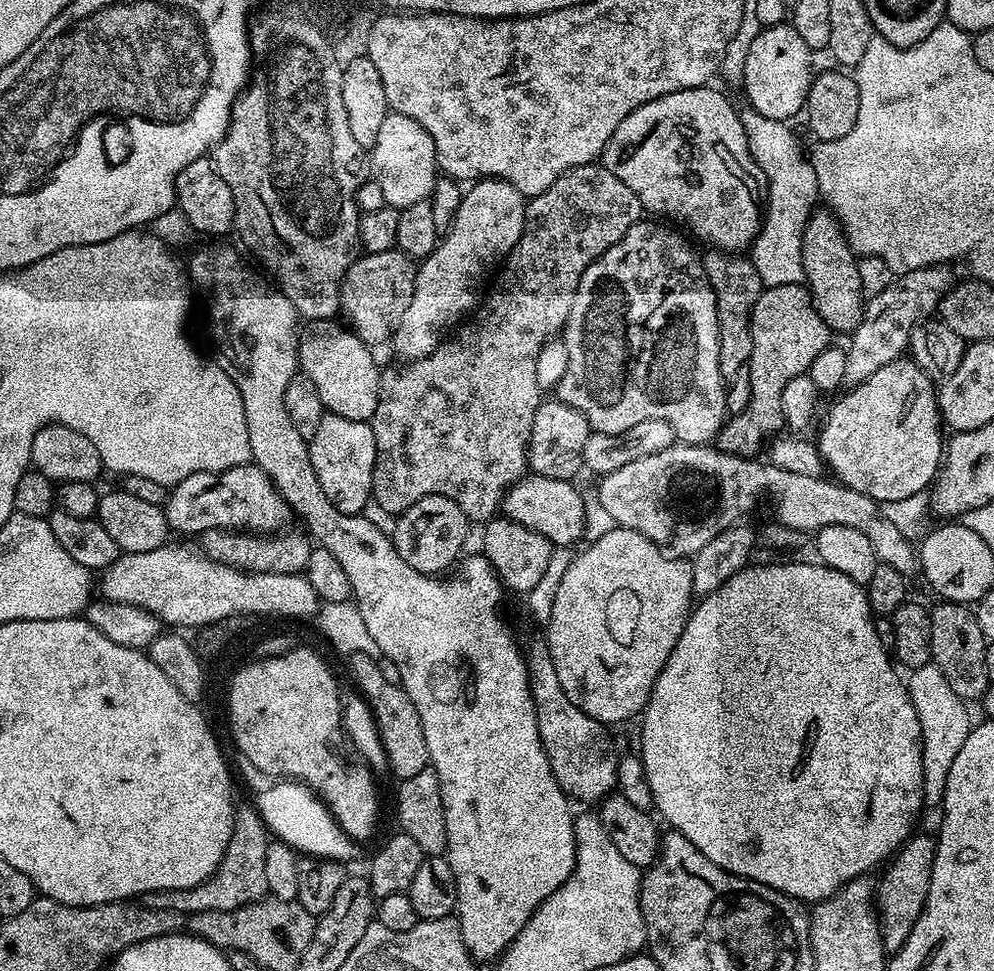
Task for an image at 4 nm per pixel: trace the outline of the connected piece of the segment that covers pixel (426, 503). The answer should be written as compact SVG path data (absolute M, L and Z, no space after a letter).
M427 496L414 502L414 506L395 517L394 524L396 529L391 529L390 543L398 550L402 562L425 574L447 573L447 568L461 559L470 527L468 515L445 496Z

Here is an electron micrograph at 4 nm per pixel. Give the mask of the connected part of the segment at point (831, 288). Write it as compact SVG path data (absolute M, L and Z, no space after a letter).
M827 209L815 211L803 232L803 272L819 316L833 333L851 334L862 320L866 297L861 290L857 259L839 220Z

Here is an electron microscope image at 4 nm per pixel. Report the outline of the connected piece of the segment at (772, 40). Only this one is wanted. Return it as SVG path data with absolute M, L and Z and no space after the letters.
M788 22L760 28L757 33L744 52L744 92L748 95L747 103L766 118L791 121L791 116L799 112L801 115L805 111L808 102L808 91L814 75L813 49L802 42L798 30L794 30Z

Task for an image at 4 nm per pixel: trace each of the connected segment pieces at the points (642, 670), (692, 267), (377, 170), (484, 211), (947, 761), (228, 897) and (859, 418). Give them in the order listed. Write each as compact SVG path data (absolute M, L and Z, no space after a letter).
M612 526L609 529L609 532L602 533L585 552L580 550L575 553L569 570L563 575L562 582L559 583L558 590L555 591L554 608L546 625L546 631L548 631L546 643L550 650L550 658L554 658L554 670L558 670L558 682L562 682L562 690L566 690L566 698L570 698L570 702L574 702L574 706L578 706L578 710L590 714L605 726L620 724L623 720L630 719L631 716L639 717L643 713L652 693L654 682L660 671L666 666L666 658L670 658L678 638L682 638L682 630L688 621L688 613L694 607L692 566L687 559L665 556L663 552L658 550L658 546L654 546L654 542L650 542L650 538L638 534L638 530L619 526Z
M642 218L606 254L602 254L582 274L582 282L578 282L578 294L574 294L574 306L570 306L570 314L564 323L562 339L566 350L566 370L556 383L555 395L566 406L572 406L586 418L589 429L602 434L622 434L622 430L630 430L638 422L646 422L646 418L662 418L662 422L670 422L677 441L682 444L702 444L717 439L718 433L724 427L726 409L724 394L726 381L722 378L718 366L718 310L714 290L706 278L704 261L696 252L675 232L675 227L652 218Z
M389 111L378 130L378 142L374 142L374 146L370 149L370 172L374 177L374 184L376 180L377 186L380 187L380 196L384 199L381 201L389 208L403 210L414 206L414 202L428 200L435 190L438 177L434 138L430 138L430 134L426 134L426 130L418 126L418 122L406 118L406 114Z
M481 178L469 188L463 193L457 214L453 218L452 228L442 236L435 250L423 257L422 263L416 269L414 298L410 298L410 306L406 306L406 310L401 314L390 341L390 348L401 356L401 361L426 358L441 344L442 337L445 335L444 328L455 329L477 307L478 297L485 291L490 277L497 271L501 261L512 251L524 229L526 198L518 190L514 190L510 182Z
M929 662L921 668L911 669L907 673L906 683L910 702L914 702L914 710L918 710L918 726L922 726L922 790L924 803L939 805L944 798L946 778L950 778L950 766L954 766L954 758L958 758L958 750L974 727L974 720L968 717L969 705L958 694L954 694L950 682L946 682L946 674L938 670L938 666Z
M237 807L236 821L222 862L206 882L186 890L154 892L150 896L153 908L169 908L175 912L205 912L206 910L235 910L269 895L266 882L266 864L270 831L255 807Z
M896 359L880 370L875 370L860 385L849 387L835 399L820 428L818 451L827 471L839 483L885 505L898 502L898 498L910 498L910 494L923 492L935 481L946 451L946 436L940 433L942 417L938 388L933 377L926 375L913 360Z

